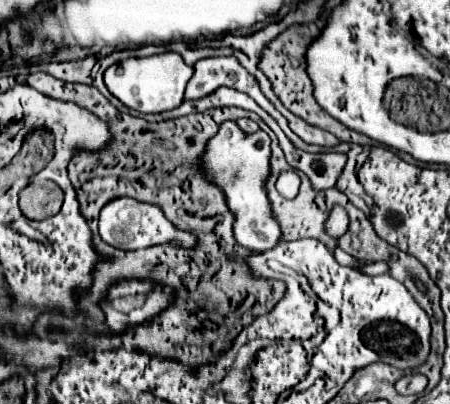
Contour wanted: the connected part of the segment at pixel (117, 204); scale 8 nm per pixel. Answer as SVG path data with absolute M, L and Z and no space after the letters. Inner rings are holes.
M129 196L115 198L103 206L101 216L99 216L99 234L107 244L121 248L121 250L139 250L139 248L163 244L169 240L177 240L183 248L191 248L195 244L193 236L177 232L173 228L173 224L165 218L163 210L157 208L157 204L139 202L139 200L129 198Z

